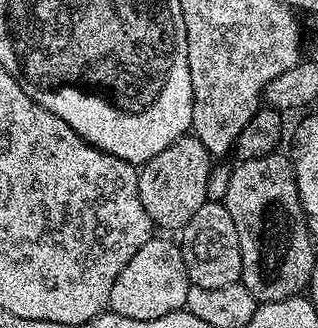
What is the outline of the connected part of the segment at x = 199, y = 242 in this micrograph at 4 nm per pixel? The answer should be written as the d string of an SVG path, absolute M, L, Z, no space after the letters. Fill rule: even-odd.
M215 198L208 199L201 210L189 218L181 236L185 270L192 285L205 286L205 290L218 290L221 286L233 286L242 281L241 241L237 239L237 226L233 226L226 204Z

